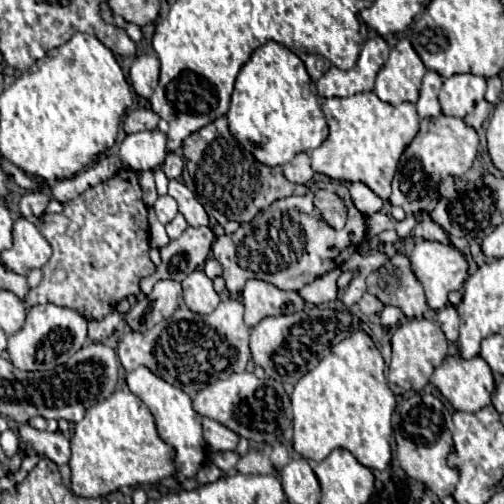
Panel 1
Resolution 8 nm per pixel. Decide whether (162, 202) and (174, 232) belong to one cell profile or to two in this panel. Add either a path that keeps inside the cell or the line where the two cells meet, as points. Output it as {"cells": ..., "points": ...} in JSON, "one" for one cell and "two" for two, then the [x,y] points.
{"cells":"two","points":[[166,225],[169,222],[171,222],[171,220],[173,220],[173,218],[175,218],[175,216],[177,216],[178,213]]}

